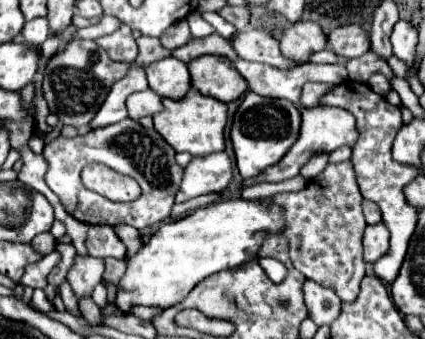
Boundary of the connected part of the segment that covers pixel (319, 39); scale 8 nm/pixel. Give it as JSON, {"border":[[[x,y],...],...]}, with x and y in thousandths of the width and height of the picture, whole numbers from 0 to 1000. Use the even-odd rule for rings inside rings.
{"border":[[[694,65],[671,83],[661,106],[661,153],[671,171],[713,189],[727,183],[736,153],[751,153],[769,136],[769,106],[741,65]]]}

